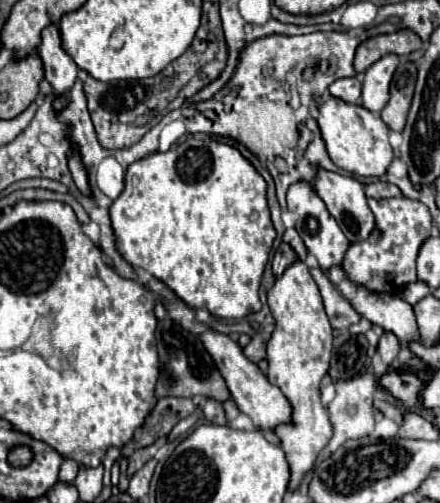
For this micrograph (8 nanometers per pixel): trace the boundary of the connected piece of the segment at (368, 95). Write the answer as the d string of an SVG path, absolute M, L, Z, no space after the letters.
M386 55L384 59L378 59L372 67L368 67L362 83L362 105L368 111L378 113L386 105L390 81L396 67L398 67L396 55Z

